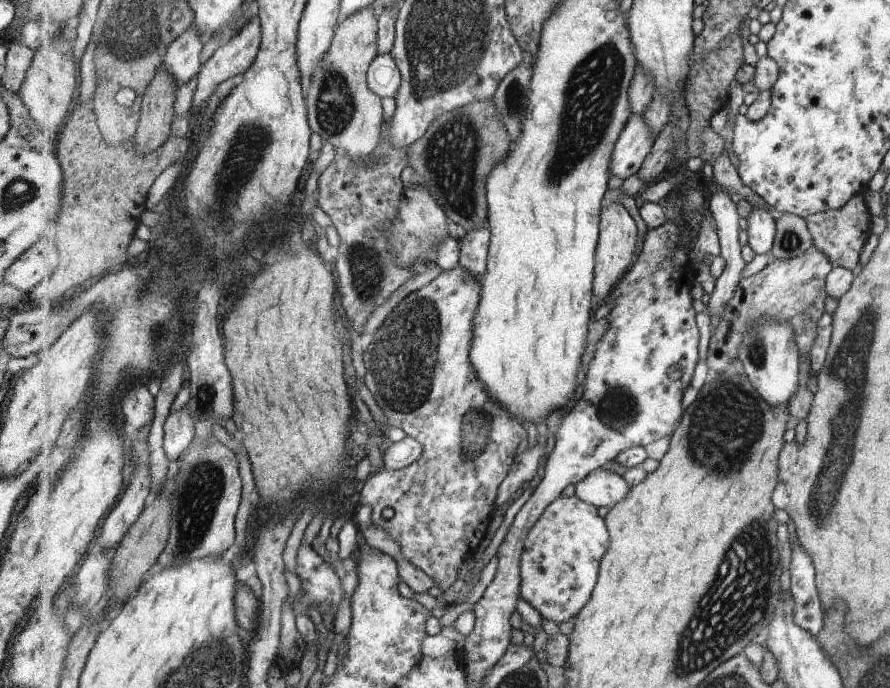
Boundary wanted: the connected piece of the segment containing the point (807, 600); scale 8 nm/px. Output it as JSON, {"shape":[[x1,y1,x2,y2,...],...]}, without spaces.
{"shape":[[797,540,791,550,790,564,791,592,796,601,796,622,813,637,824,625,823,598,815,584,815,564,813,558,802,548]]}

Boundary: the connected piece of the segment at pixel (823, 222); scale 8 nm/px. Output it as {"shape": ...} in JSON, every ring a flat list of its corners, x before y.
{"shape":[[863,193,855,195,849,202,840,209,826,210,810,217,806,217,808,228,813,236,814,246,819,248,823,254,829,256,834,268,845,267,855,270,859,266,859,256,863,246,867,244,871,230,871,216,866,200,863,200]]}

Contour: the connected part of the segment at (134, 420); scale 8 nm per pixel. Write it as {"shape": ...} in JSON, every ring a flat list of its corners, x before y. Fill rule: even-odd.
{"shape":[[137,386,125,394,122,410,126,420,134,428,149,429,156,414,156,397,149,386]]}

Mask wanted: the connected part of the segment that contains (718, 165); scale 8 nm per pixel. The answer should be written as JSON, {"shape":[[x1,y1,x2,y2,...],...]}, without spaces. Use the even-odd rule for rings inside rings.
{"shape":[[721,152,711,165,713,166,714,180,719,186,727,188,731,194,737,194,741,198,744,197,754,207,767,208,775,219,779,218,779,211,773,208,766,200,761,199,752,188,749,188,749,186,743,182,737,168,733,166,733,162,729,160,727,152]]}

